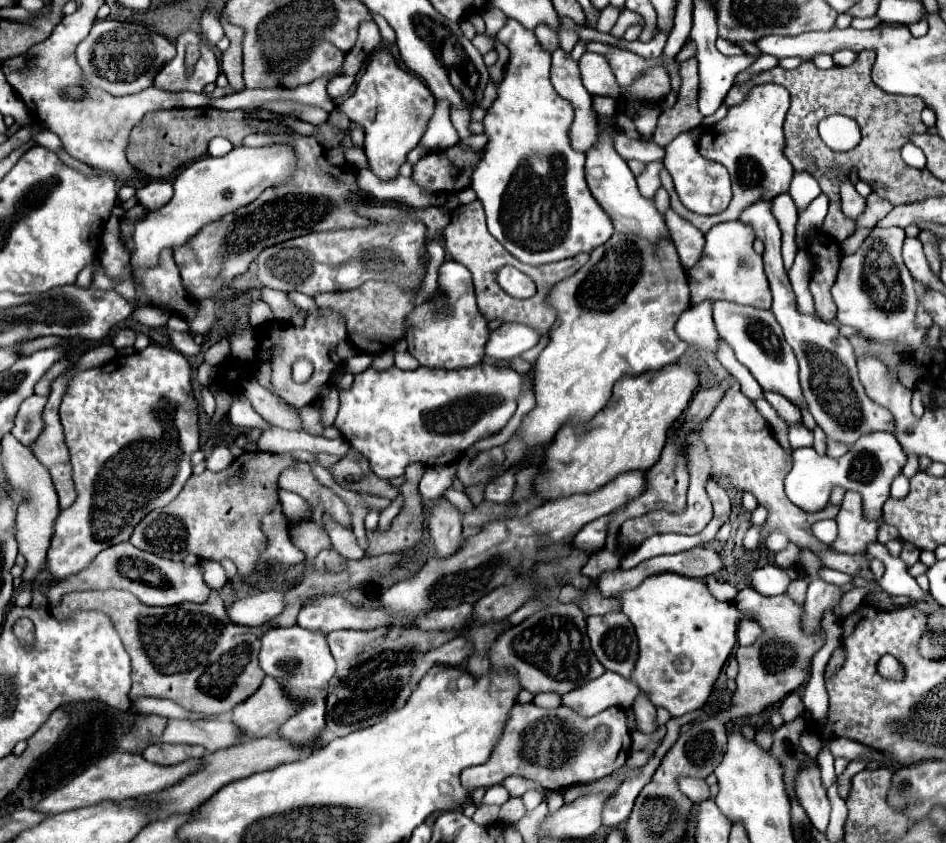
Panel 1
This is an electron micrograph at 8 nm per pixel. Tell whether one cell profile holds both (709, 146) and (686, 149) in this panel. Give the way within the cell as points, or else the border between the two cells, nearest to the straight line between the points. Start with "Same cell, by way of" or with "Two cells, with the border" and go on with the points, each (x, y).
Two cells, with the border (732, 196), (732, 179), (727, 168), (719, 162), (704, 158), (699, 153), (697, 139)

